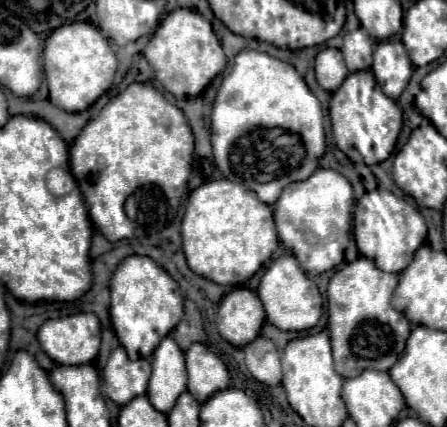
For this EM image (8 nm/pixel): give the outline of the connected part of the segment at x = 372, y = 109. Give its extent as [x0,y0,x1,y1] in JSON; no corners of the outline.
[330,71,402,165]

